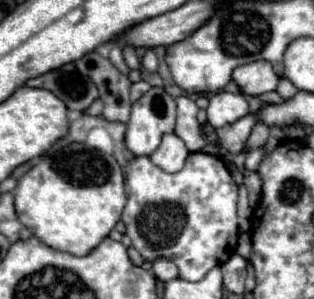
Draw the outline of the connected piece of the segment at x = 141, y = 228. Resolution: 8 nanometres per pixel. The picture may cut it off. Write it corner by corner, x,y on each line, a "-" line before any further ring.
193,152
187,158
187,164
181,172
169,174
157,168
147,156
133,158
125,168
125,182
129,186
129,200
123,210
123,222
127,226
127,236
139,254
153,262
157,258
173,260
179,268
179,278
195,282
203,278
211,268
221,266
235,254
239,224
237,224
237,184
231,178
231,172
221,162
219,156

